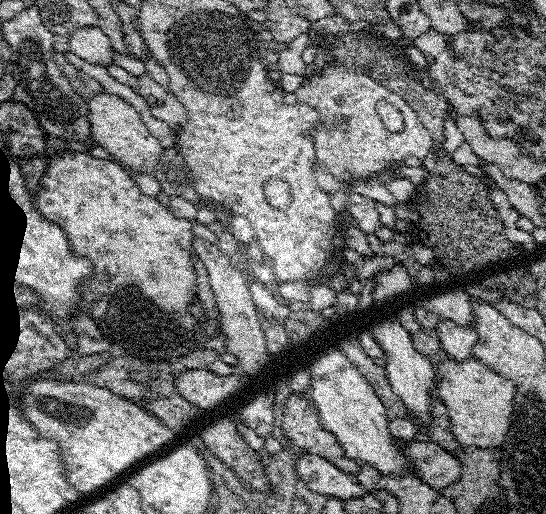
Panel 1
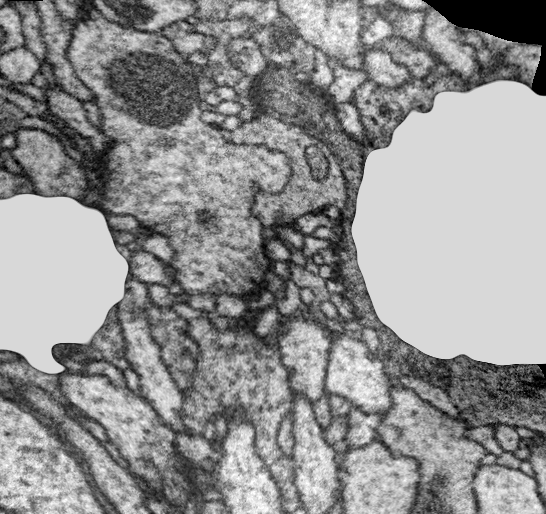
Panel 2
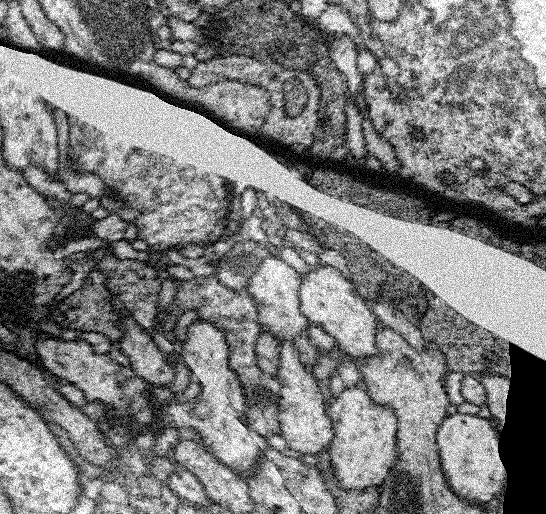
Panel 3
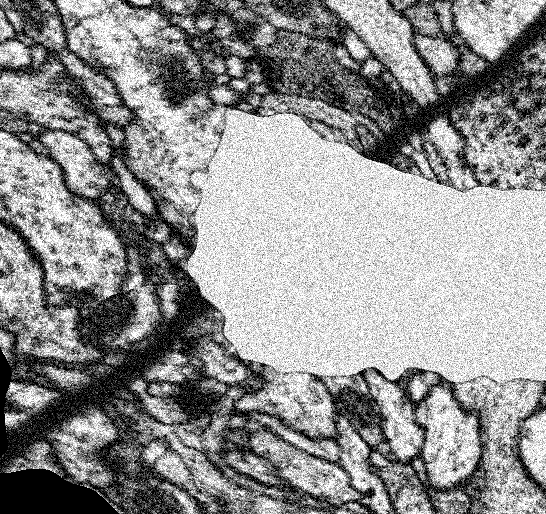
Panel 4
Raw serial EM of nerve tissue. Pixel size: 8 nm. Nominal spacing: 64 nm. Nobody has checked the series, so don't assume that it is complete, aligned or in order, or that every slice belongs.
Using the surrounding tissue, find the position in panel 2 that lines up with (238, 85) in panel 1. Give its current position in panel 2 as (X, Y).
(175, 120)

